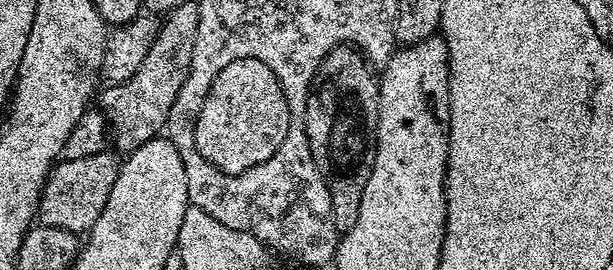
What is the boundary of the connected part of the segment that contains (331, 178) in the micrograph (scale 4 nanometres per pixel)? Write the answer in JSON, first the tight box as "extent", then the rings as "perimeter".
{"extent":[305,45,380,233],"perimeter":[[[342,45],[321,62],[309,92],[305,110],[307,141],[331,193],[331,213],[341,233],[355,229],[363,189],[367,189],[367,177],[371,177],[375,165],[380,88],[378,72],[369,60],[356,47]]]}

